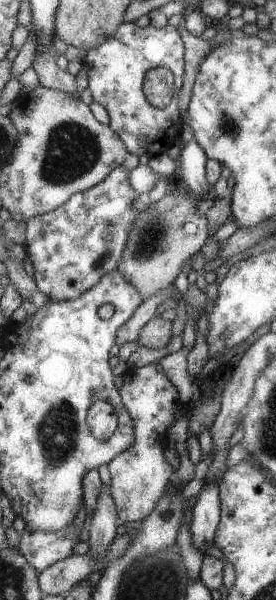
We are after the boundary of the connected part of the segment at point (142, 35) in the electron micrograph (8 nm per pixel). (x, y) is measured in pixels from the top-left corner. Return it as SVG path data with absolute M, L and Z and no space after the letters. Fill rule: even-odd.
M122 22L116 28L114 35L111 35L98 47L89 49L84 55L82 67L86 69L87 88L90 90L93 101L106 110L108 126L122 140L128 153L133 153L136 157L143 154L155 157L178 143L182 122L180 115L178 115L179 109L176 99L183 84L184 58L182 55L184 55L184 44L174 26L166 24L161 28L154 28L154 26L141 28L133 22ZM153 67L166 67L173 73L172 100L163 109L150 105L143 94L144 74Z

